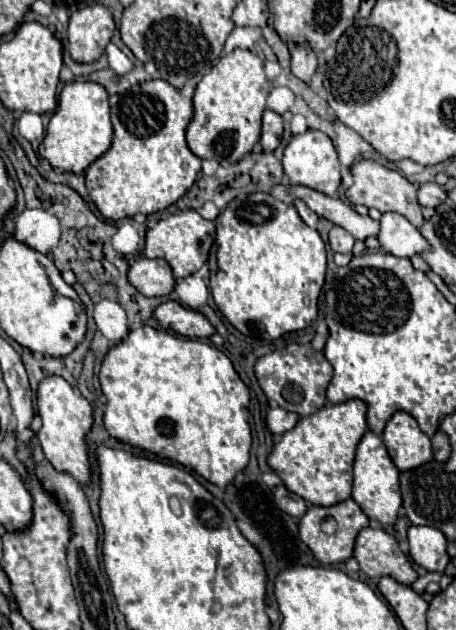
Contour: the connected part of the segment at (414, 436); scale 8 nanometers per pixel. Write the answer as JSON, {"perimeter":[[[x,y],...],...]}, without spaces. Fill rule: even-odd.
{"perimeter":[[[397,411],[383,431],[383,441],[387,445],[389,457],[399,471],[415,469],[433,459],[431,439],[419,429],[417,421],[405,413]]]}

